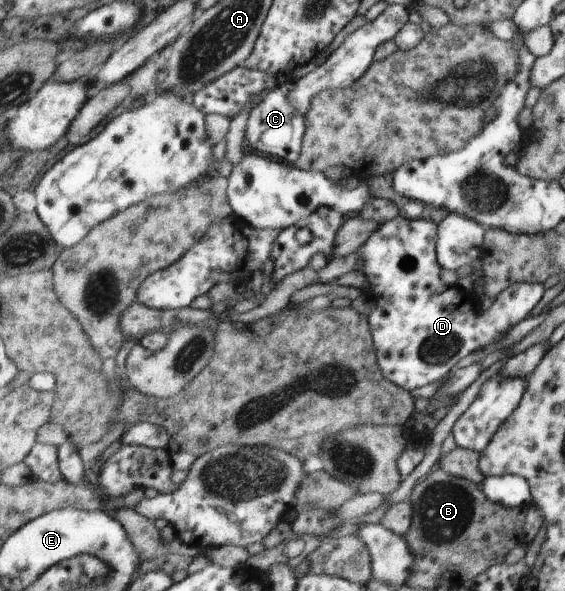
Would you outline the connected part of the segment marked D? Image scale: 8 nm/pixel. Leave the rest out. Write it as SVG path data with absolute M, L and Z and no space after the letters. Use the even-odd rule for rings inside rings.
M399 214L382 224L382 227L358 251L364 268L362 273L371 283L369 290L361 290L363 293L361 300L372 308L372 316L368 321L377 347L378 363L389 380L408 391L417 391L447 377L471 352L495 342L499 334L506 333L515 324L525 320L535 310L543 294L541 283L523 282L507 288L494 300L491 310L483 314L477 314L475 308L471 310L469 302L465 302L463 306L453 306L451 302L445 304L443 295L446 285L440 275L442 266L437 252L439 227L440 224L433 220L407 219Z

